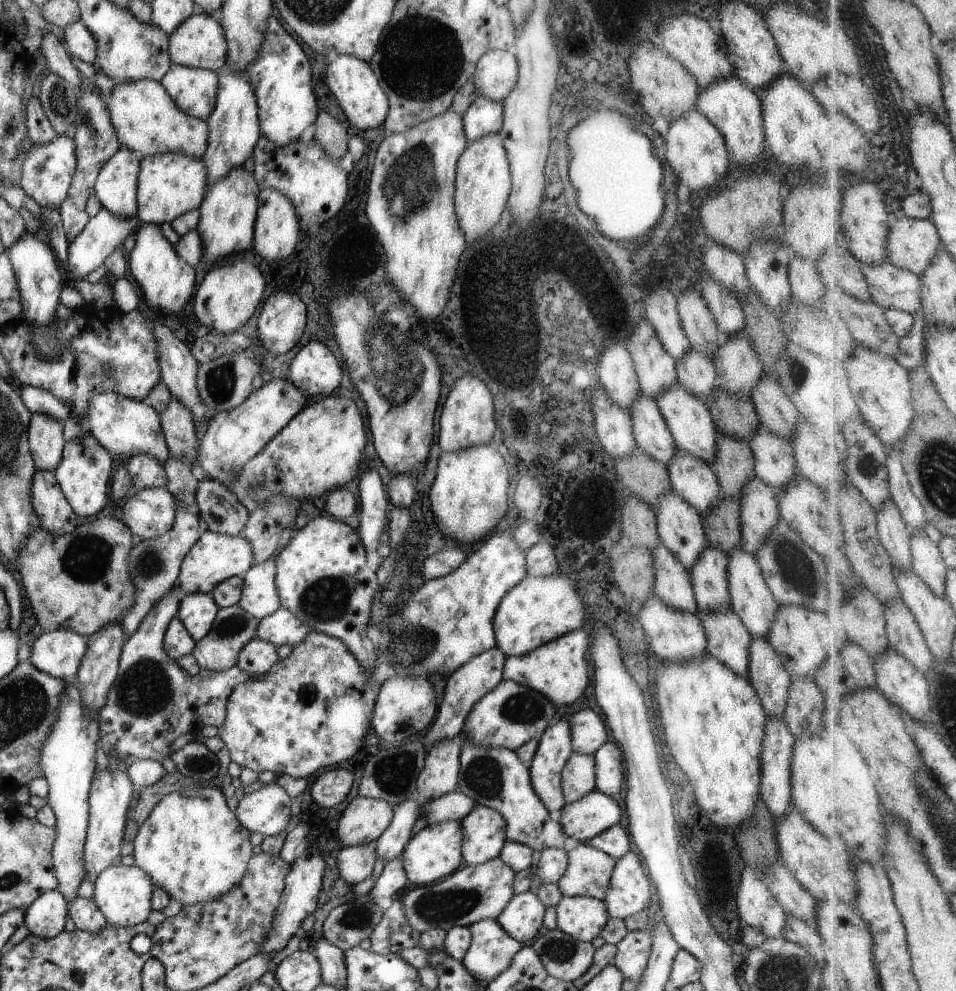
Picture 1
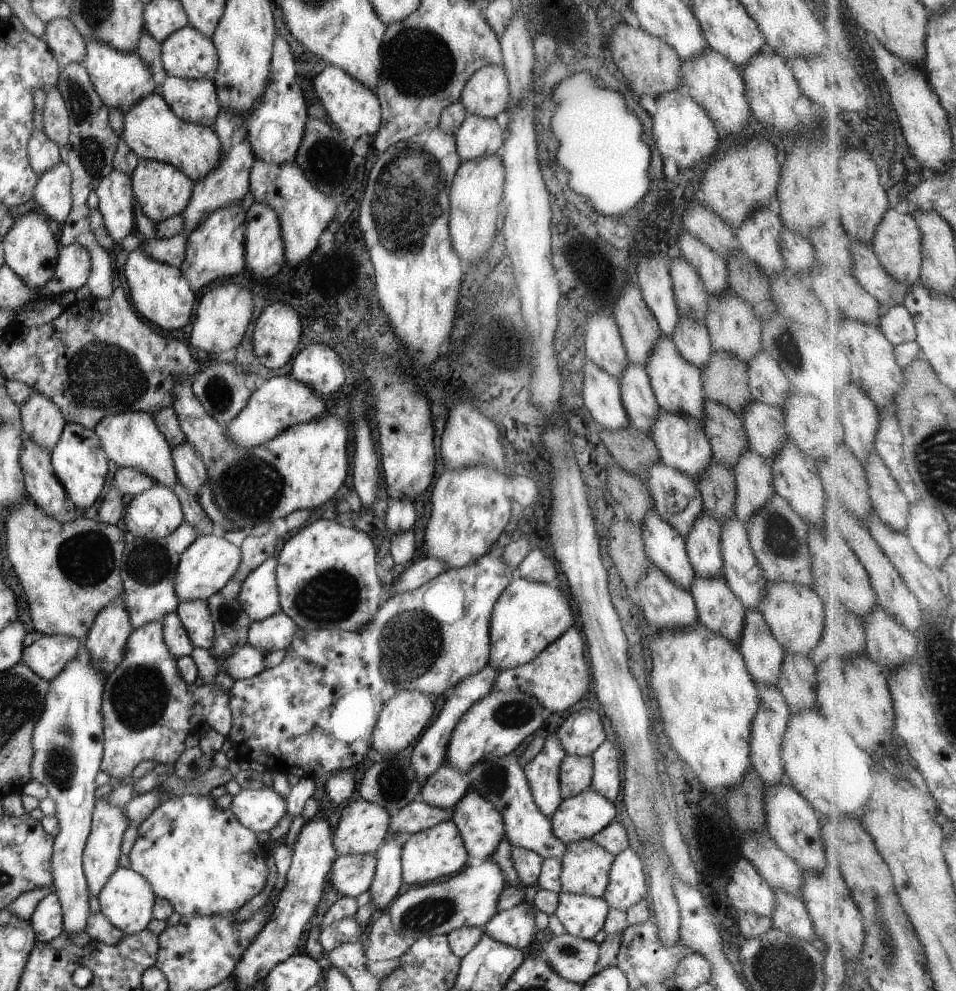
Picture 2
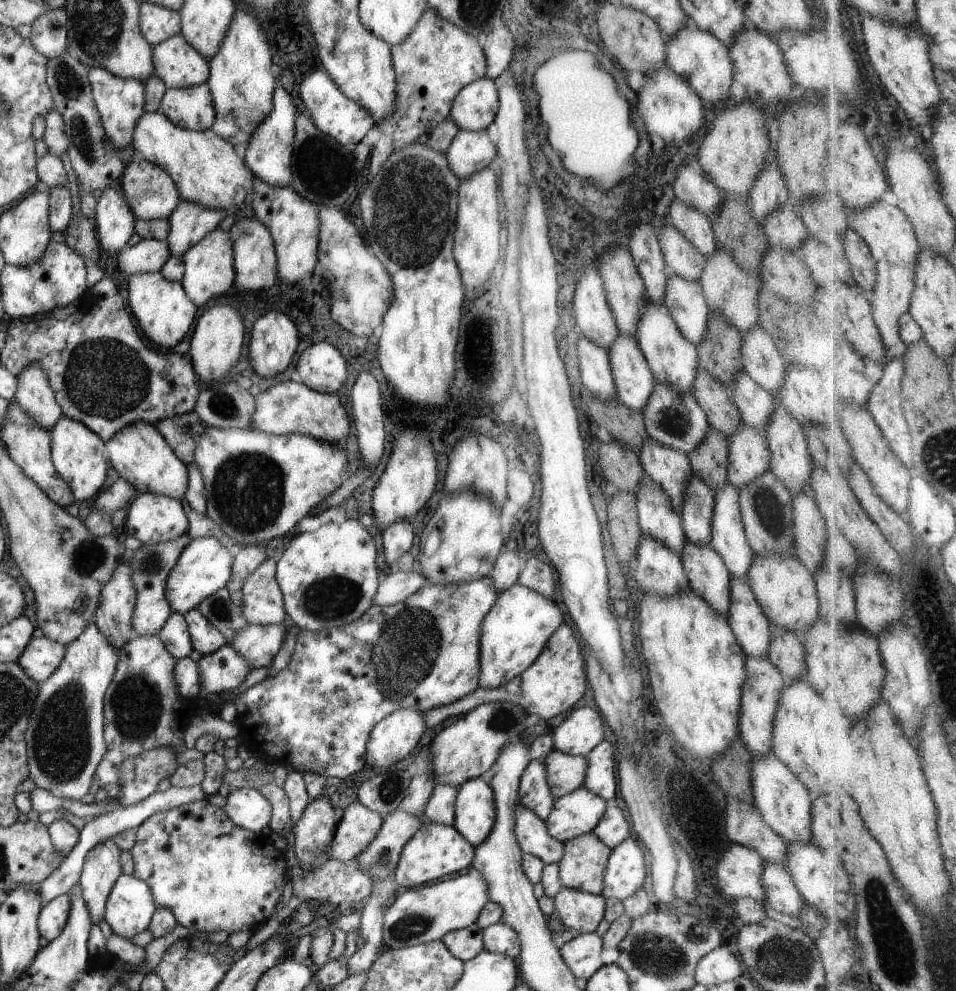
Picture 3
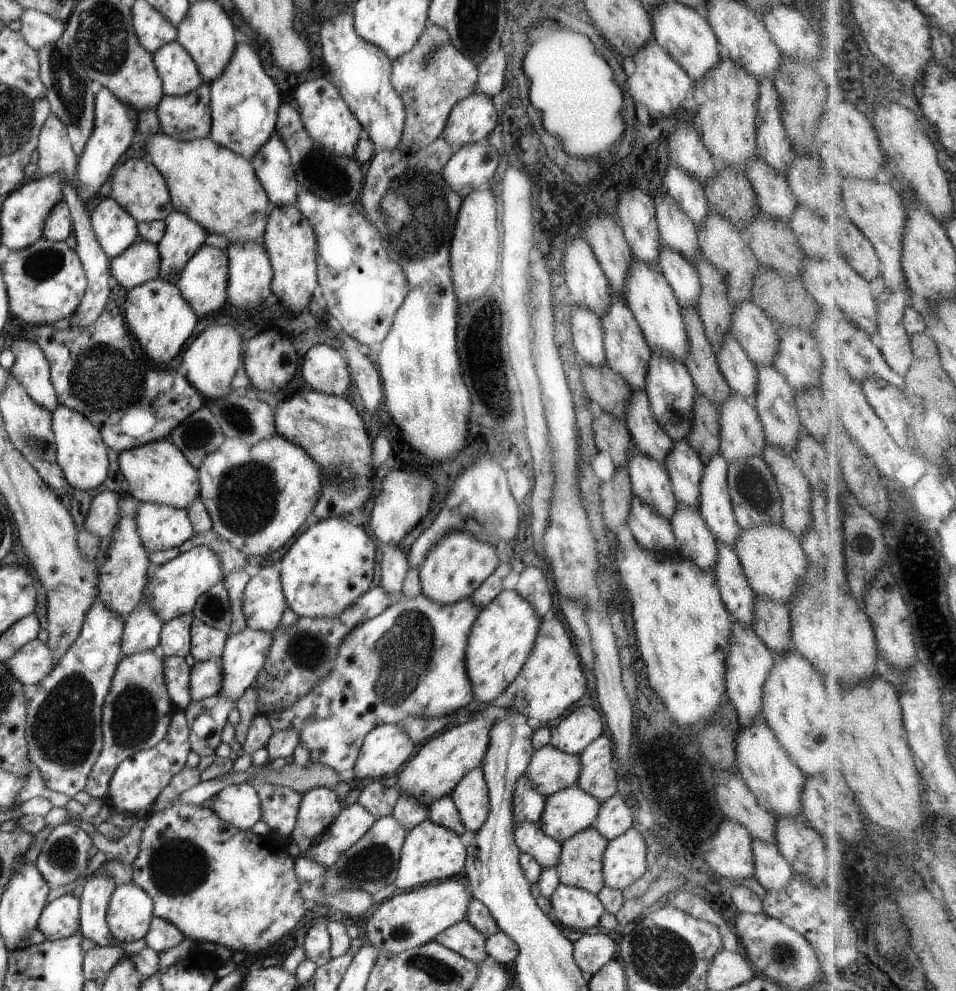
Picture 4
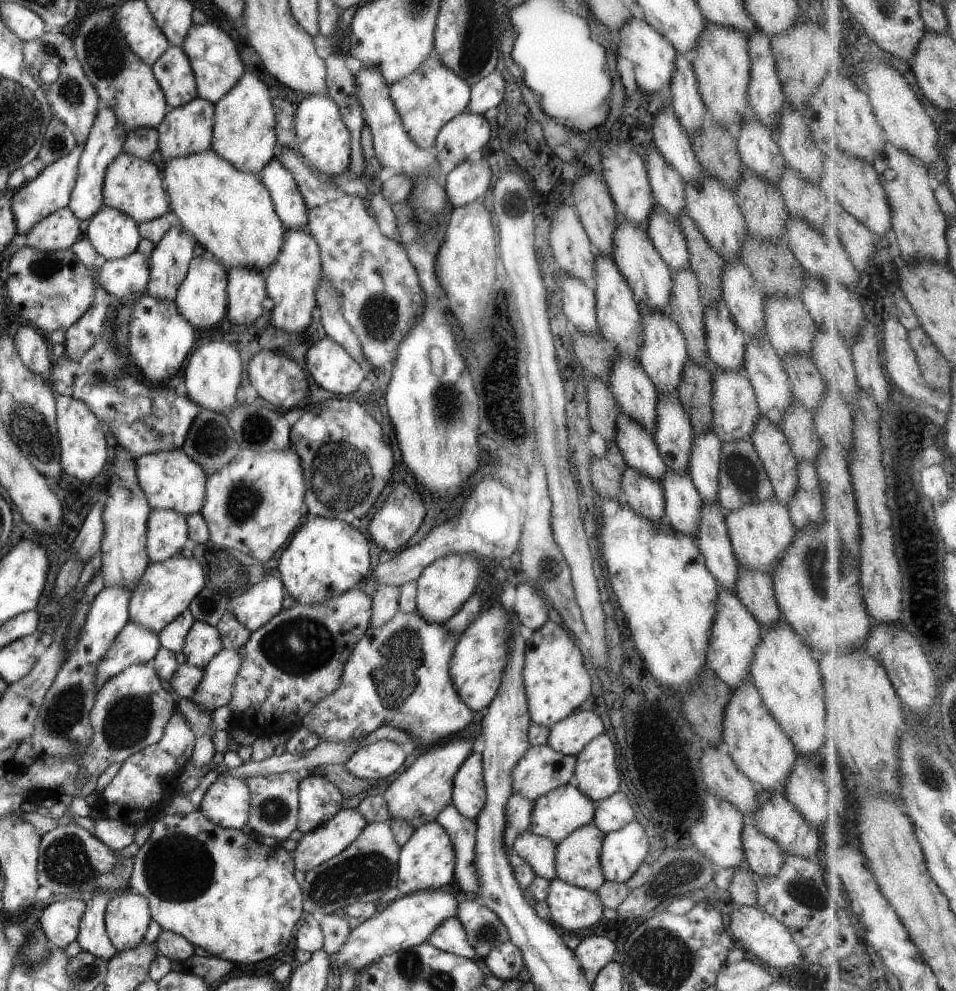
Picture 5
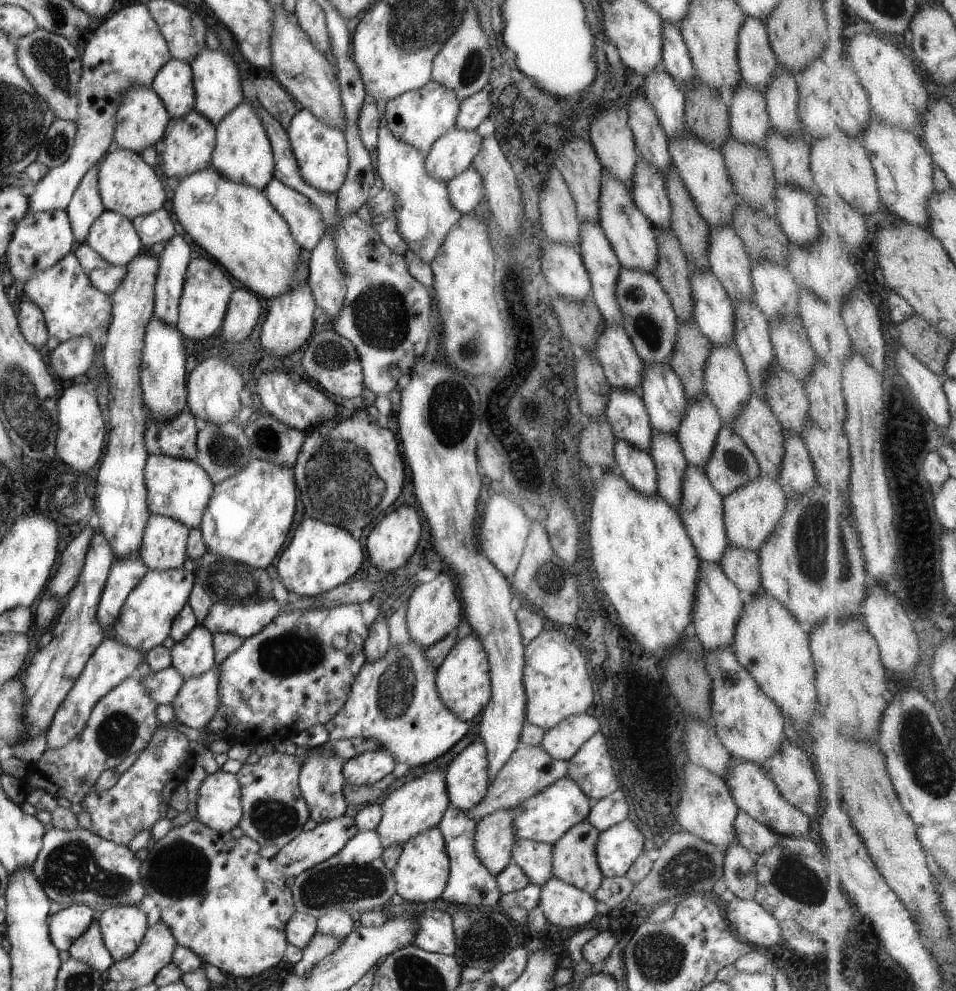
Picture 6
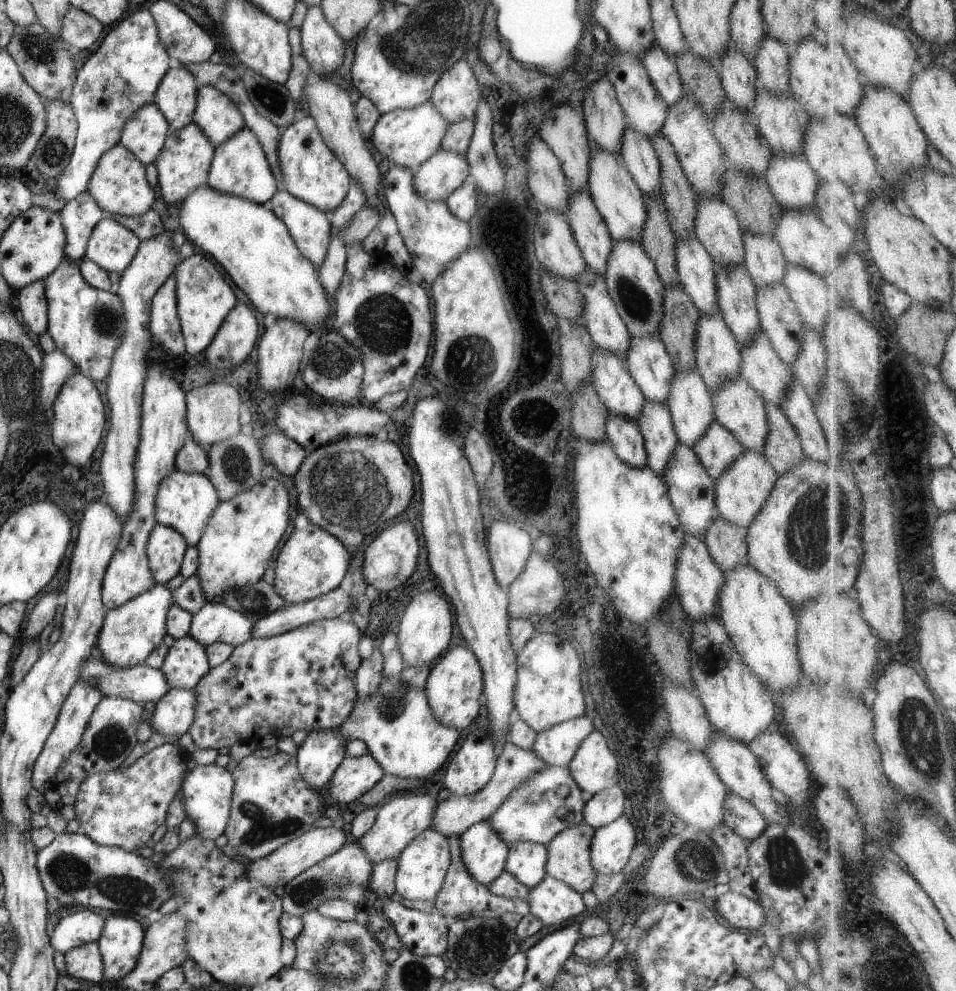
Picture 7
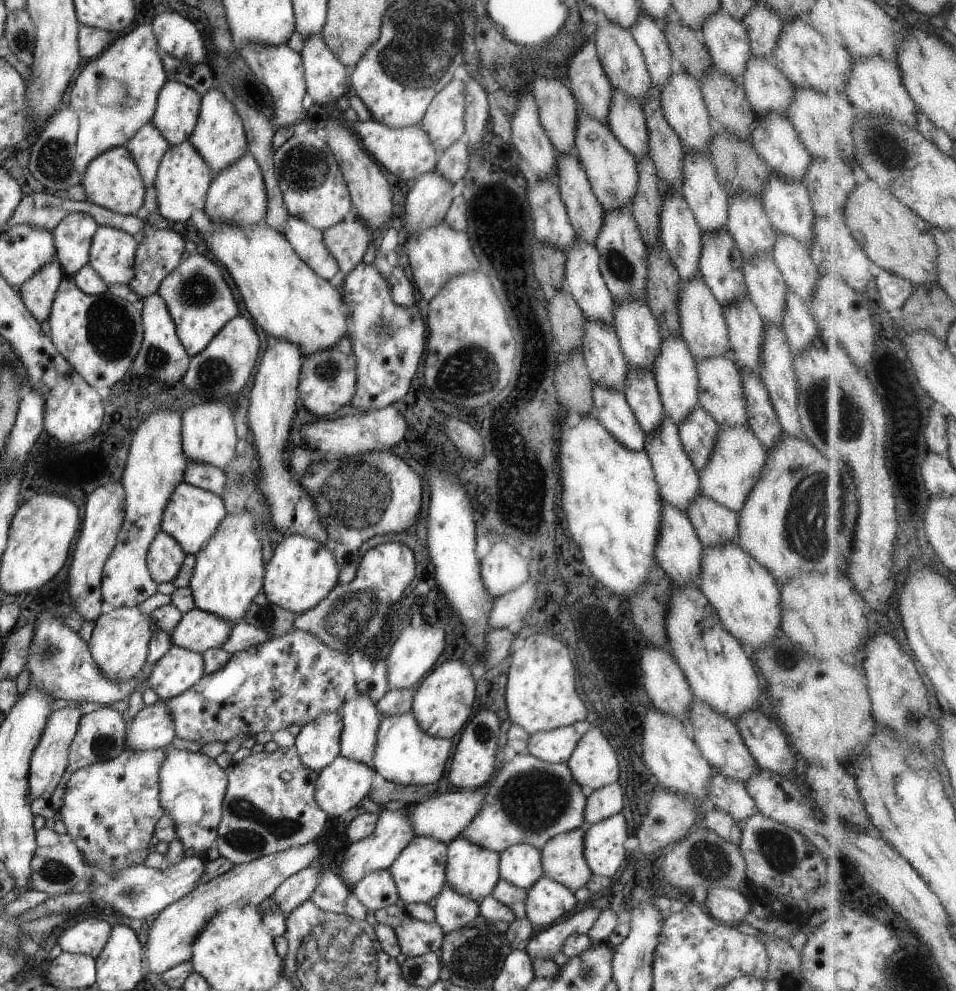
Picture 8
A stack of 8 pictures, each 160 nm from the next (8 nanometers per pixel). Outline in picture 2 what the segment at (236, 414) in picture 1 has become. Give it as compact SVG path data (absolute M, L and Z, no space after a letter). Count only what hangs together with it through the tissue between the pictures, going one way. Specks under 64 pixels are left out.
M273 376L264 380L256 390L251 391L247 404L225 426L228 441L233 441L242 447L255 446L272 439L291 425L323 418L329 412L323 400L325 397L321 397L302 382L297 382L289 376Z

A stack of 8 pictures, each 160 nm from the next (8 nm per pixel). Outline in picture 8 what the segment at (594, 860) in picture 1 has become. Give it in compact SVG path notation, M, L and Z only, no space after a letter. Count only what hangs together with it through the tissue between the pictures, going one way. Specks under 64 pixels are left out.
M581 822L578 828L549 838L540 849L543 875L573 892L592 876L583 855L583 836L587 828L589 824Z

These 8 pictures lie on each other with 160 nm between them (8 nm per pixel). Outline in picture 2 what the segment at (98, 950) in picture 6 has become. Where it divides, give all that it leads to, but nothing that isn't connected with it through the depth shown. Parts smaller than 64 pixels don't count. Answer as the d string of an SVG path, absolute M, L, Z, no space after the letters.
M103 799L94 802L92 821L86 843L82 850L82 869L85 875L88 894L97 898L107 877L118 867L119 844L121 835L128 828L128 820L122 813L122 807L107 804Z

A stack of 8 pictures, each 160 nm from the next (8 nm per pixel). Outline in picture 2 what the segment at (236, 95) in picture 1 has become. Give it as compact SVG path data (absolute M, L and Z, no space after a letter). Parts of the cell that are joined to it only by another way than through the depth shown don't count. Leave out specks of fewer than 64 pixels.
M219 111L212 129L220 140L220 157L218 165L206 177L195 181L186 207L179 216L183 221L183 233L187 236L208 215L217 209L223 209L231 203L241 201L248 191L248 174L255 156L247 140L245 119L236 113Z

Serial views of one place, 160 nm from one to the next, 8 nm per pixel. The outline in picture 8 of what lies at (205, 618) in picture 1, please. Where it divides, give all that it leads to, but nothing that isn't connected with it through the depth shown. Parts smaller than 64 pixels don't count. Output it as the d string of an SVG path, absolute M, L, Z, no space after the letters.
M171 643L147 677L147 688L153 690L158 698L173 698L198 682L204 674L203 668L201 653Z

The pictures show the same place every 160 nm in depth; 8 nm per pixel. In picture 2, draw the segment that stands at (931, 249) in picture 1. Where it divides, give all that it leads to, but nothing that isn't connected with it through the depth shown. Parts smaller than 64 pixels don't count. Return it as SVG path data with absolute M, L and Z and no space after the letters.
M891 209L883 215L882 221L878 224L871 248L878 254L886 272L898 283L914 285L919 283L922 277L923 245L922 230L914 216L909 212L899 214L897 210Z

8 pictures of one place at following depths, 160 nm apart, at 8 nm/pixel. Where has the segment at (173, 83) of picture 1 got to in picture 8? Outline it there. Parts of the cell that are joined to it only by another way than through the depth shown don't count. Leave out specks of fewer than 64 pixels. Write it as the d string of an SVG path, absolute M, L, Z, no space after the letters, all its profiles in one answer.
M189 138L179 144L169 146L160 159L159 167L153 182L157 192L157 210L159 214L173 222L186 221L194 210L204 208L205 194L211 183L213 174L207 162L199 156L195 146L191 146Z

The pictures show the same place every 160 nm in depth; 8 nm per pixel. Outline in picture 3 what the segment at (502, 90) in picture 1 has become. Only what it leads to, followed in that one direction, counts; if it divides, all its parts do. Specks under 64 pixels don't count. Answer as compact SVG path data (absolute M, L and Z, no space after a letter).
M481 77L472 83L466 84L453 97L448 116L457 129L480 131L493 122L497 109L498 91L495 89L495 84L491 79Z

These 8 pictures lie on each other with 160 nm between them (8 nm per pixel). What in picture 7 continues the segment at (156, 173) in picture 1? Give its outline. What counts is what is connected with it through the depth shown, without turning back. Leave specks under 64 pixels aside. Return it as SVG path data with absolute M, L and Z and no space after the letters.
M119 144L109 148L95 164L88 182L88 192L101 210L113 216L140 216L152 208L154 193L145 176L146 167Z

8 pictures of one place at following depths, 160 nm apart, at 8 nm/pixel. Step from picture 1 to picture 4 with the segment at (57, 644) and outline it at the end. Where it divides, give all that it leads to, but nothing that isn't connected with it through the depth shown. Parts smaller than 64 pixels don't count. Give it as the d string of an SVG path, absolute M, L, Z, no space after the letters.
M36 638L20 646L3 664L11 676L28 687L35 687L54 667L48 646Z

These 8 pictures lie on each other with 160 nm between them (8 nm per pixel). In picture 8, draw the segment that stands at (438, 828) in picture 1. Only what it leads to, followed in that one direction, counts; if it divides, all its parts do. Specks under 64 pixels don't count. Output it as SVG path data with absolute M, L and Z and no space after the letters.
M414 836L399 852L391 866L386 870L391 874L398 898L403 903L426 903L437 897L445 881L445 864L447 864L447 843L433 838Z

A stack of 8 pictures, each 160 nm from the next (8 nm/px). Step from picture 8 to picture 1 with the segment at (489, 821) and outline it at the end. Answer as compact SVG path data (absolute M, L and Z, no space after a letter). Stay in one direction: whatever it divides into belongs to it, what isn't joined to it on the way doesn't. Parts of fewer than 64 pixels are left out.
M593 789L579 800L565 803L558 823L564 836L583 843L618 823L621 813L615 799Z

